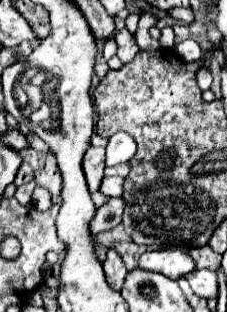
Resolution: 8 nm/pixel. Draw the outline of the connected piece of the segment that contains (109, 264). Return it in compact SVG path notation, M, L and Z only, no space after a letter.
M107 249L107 257L105 257L105 261L103 261L103 269L105 269L107 283L109 283L113 289L121 289L127 269L125 269L125 263L121 261L121 255L119 255L115 249Z

